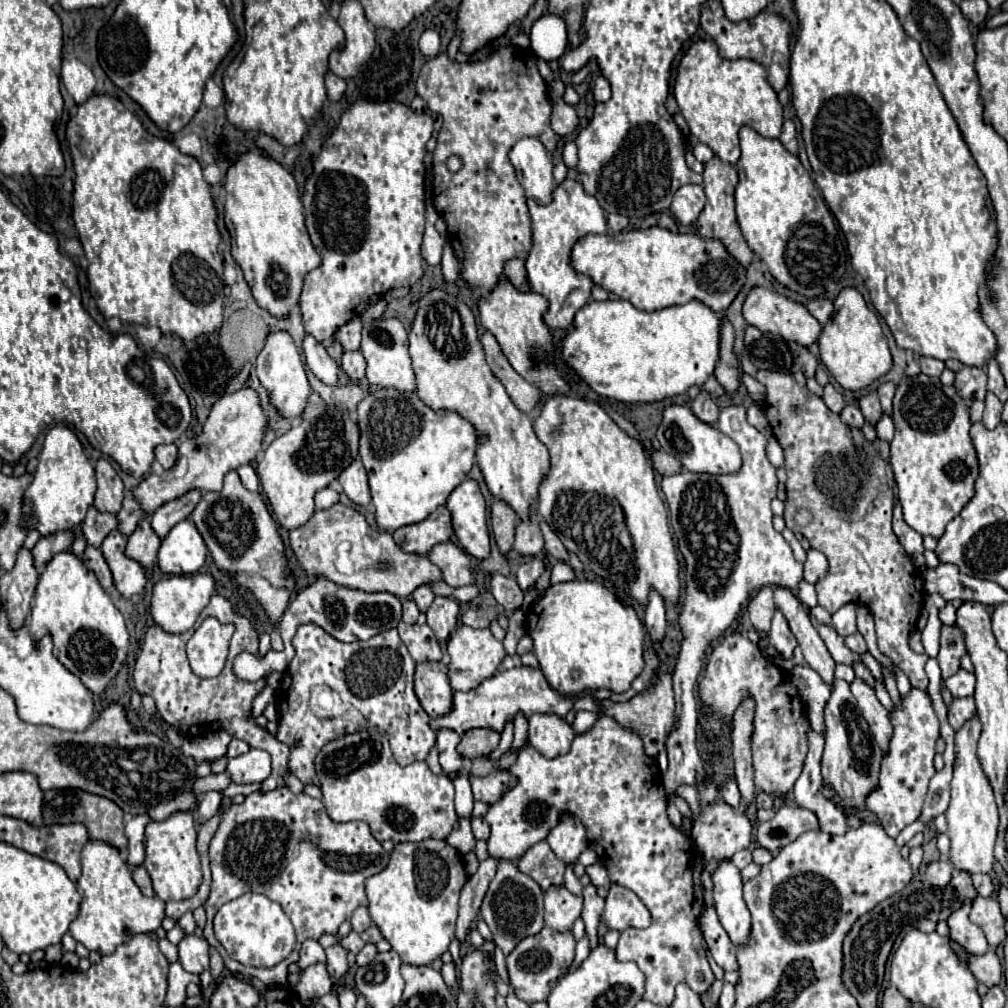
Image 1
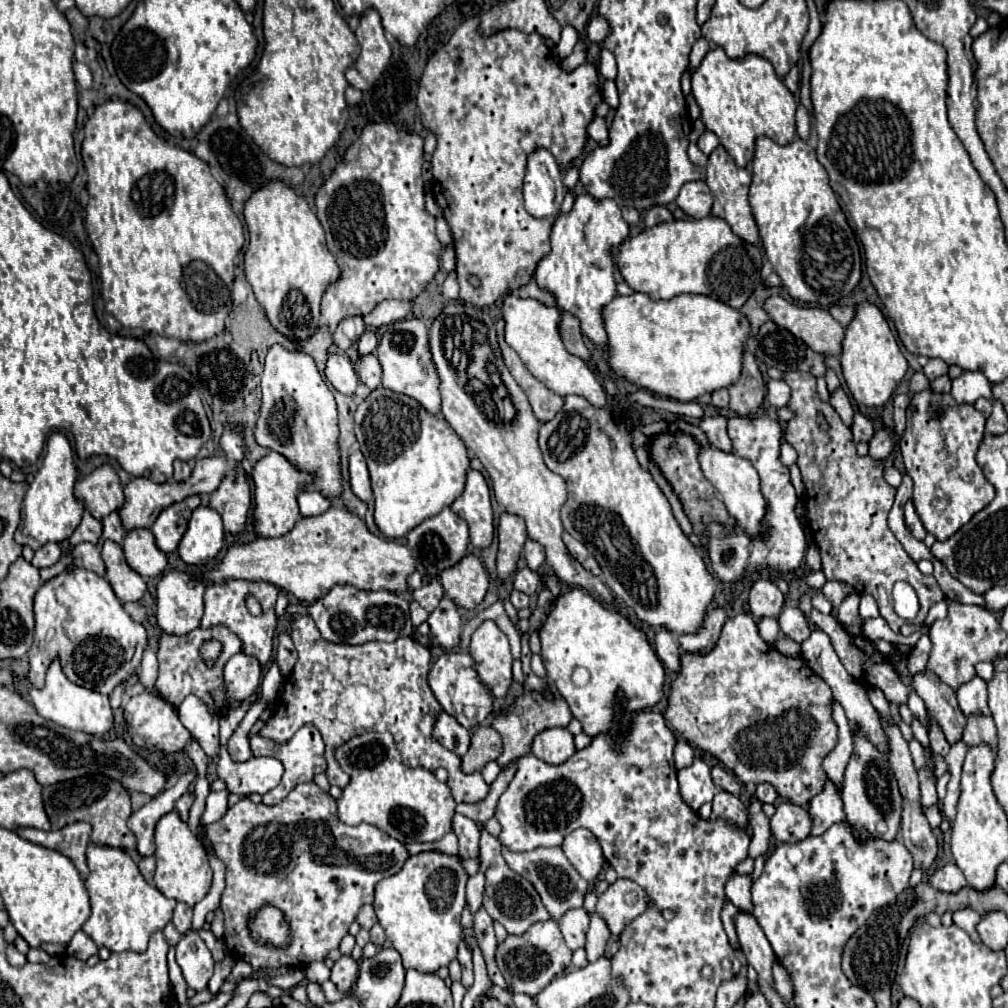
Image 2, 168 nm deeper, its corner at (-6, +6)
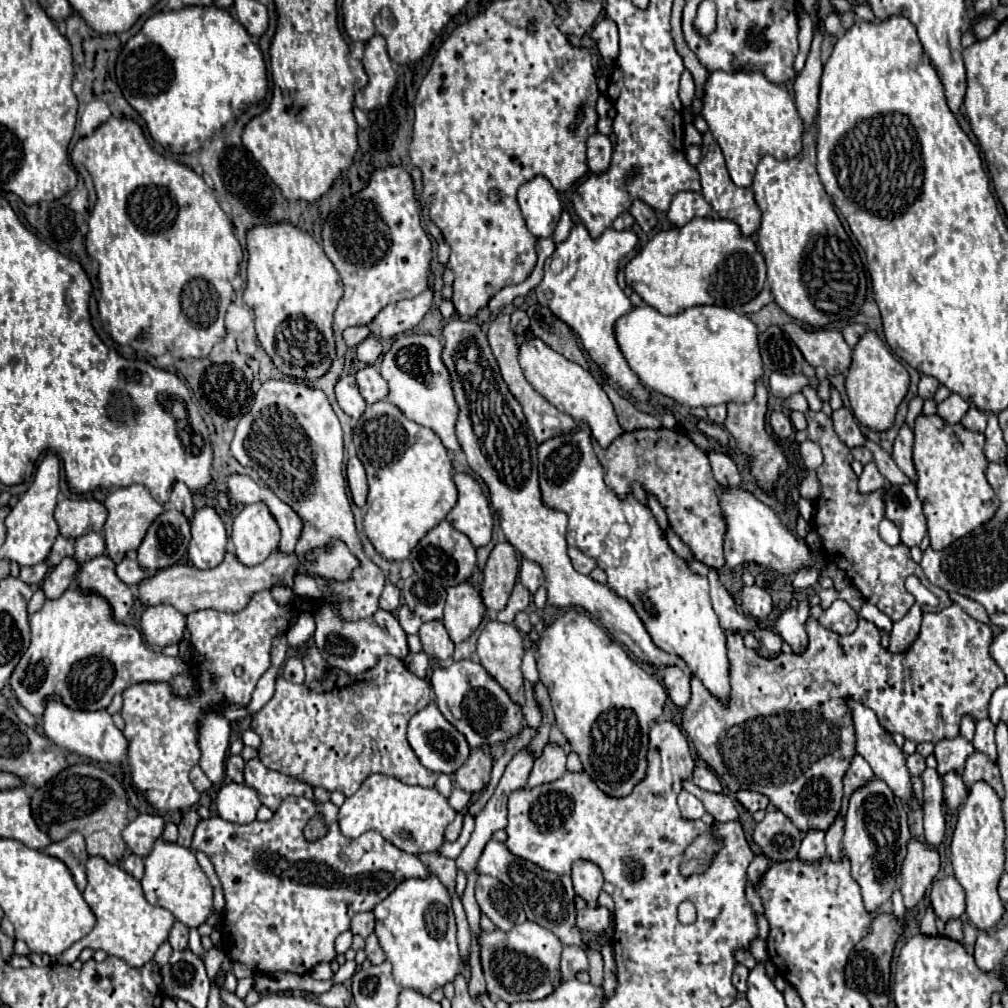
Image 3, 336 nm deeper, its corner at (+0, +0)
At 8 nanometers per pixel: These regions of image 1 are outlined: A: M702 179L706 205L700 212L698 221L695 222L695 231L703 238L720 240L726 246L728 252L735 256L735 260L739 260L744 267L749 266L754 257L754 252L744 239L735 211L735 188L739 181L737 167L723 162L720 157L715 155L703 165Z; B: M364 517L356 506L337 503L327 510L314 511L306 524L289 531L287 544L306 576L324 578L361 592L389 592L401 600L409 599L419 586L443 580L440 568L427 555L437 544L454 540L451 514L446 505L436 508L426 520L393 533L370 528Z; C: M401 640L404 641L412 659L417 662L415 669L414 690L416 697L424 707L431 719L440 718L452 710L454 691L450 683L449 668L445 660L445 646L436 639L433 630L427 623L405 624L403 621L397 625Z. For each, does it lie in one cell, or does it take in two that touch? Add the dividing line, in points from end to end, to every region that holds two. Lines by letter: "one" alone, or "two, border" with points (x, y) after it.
A: one
B: two, border (392, 533), (392, 539), (403, 551), (426, 556)
C: two, border (444, 660), (430, 660), (417, 663)

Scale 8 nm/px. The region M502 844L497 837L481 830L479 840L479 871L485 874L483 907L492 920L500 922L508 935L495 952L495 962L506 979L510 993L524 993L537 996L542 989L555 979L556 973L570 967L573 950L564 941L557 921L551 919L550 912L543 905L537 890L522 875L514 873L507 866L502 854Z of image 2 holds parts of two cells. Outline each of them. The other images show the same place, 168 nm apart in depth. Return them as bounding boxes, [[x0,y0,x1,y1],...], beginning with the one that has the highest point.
[[479,829,551,935],[495,919,573,997]]

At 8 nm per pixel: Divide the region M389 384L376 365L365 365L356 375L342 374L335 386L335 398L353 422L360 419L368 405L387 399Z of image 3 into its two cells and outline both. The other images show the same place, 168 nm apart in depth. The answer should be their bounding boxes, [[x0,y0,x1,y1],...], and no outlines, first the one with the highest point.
[[355,365,389,404],[335,375,369,422]]

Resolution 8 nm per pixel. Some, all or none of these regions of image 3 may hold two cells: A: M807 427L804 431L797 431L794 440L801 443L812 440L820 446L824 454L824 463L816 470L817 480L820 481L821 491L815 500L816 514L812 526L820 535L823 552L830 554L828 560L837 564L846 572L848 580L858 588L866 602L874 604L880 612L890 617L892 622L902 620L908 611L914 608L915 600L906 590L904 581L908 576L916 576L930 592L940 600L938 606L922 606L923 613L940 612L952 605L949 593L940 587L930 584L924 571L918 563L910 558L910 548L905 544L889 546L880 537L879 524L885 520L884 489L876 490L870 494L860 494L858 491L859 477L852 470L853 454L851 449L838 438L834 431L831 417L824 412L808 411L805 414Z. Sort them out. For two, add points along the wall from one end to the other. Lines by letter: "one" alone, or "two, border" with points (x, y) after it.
A: one

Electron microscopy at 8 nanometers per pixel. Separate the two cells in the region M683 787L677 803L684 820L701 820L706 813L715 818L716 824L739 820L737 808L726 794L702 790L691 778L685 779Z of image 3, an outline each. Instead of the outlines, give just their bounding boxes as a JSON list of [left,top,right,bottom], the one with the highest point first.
[[683,778,739,824],[677,791,706,821]]

